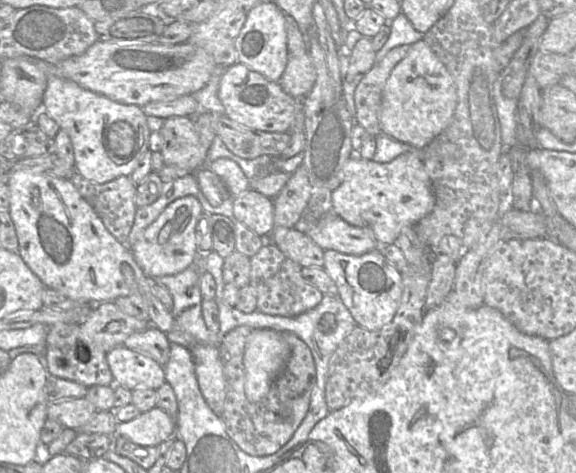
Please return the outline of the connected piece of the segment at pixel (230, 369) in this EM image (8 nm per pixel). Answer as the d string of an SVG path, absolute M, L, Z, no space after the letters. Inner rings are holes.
M238 326L222 335L218 342L225 377L225 401L220 418L227 434L245 453L268 456L287 444L305 418L316 381L316 367L310 348L293 333L282 332L290 348L284 370L261 401L249 401L245 393L244 353L247 338L253 331L248 326Z

